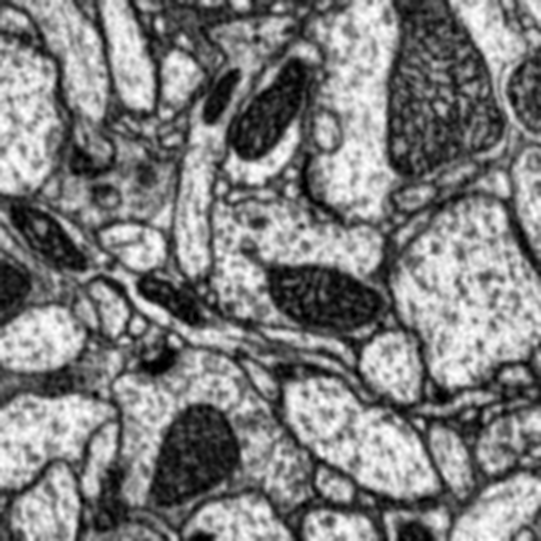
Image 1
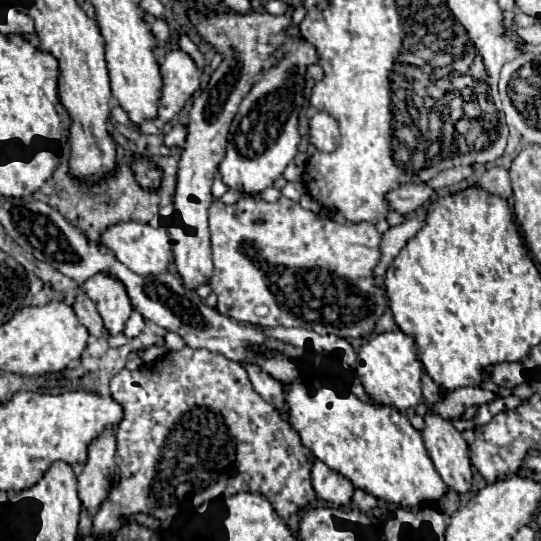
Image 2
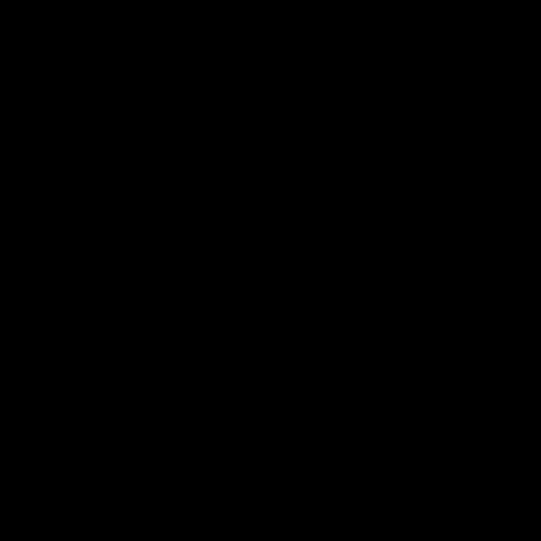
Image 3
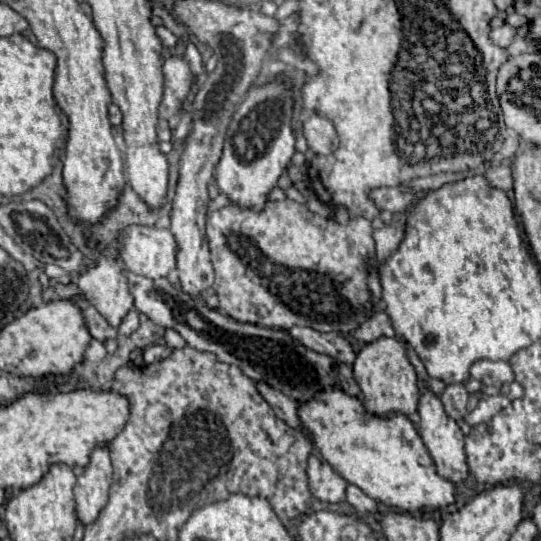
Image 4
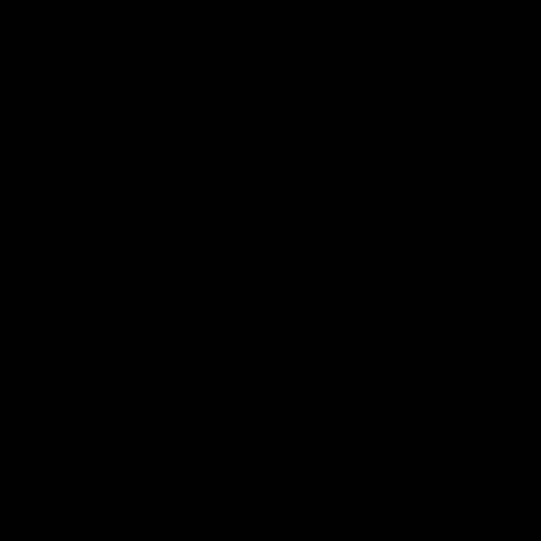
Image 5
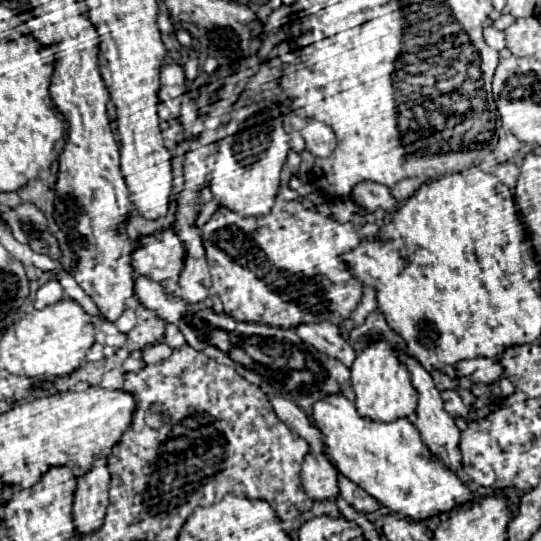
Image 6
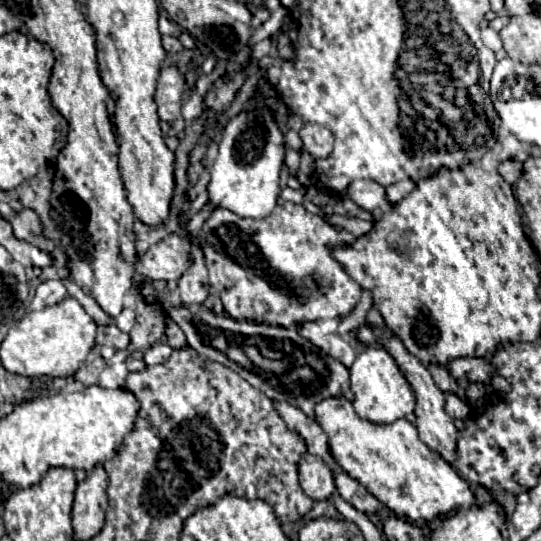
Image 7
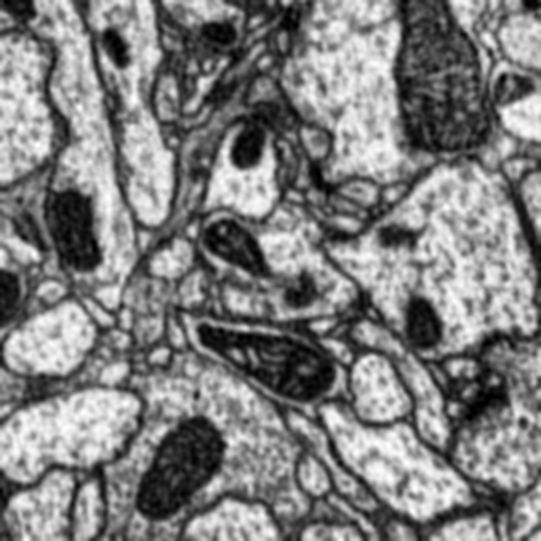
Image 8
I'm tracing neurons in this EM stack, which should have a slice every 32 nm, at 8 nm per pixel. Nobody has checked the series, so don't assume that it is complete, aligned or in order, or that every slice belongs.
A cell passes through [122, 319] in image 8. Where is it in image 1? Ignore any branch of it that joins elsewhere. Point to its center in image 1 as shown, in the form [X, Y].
[137, 327]

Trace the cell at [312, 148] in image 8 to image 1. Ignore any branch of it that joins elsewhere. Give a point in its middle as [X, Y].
[327, 133]

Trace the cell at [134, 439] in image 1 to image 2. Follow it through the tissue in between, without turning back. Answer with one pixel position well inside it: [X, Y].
[194, 431]

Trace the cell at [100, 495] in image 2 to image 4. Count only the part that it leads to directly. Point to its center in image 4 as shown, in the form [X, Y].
[92, 490]

